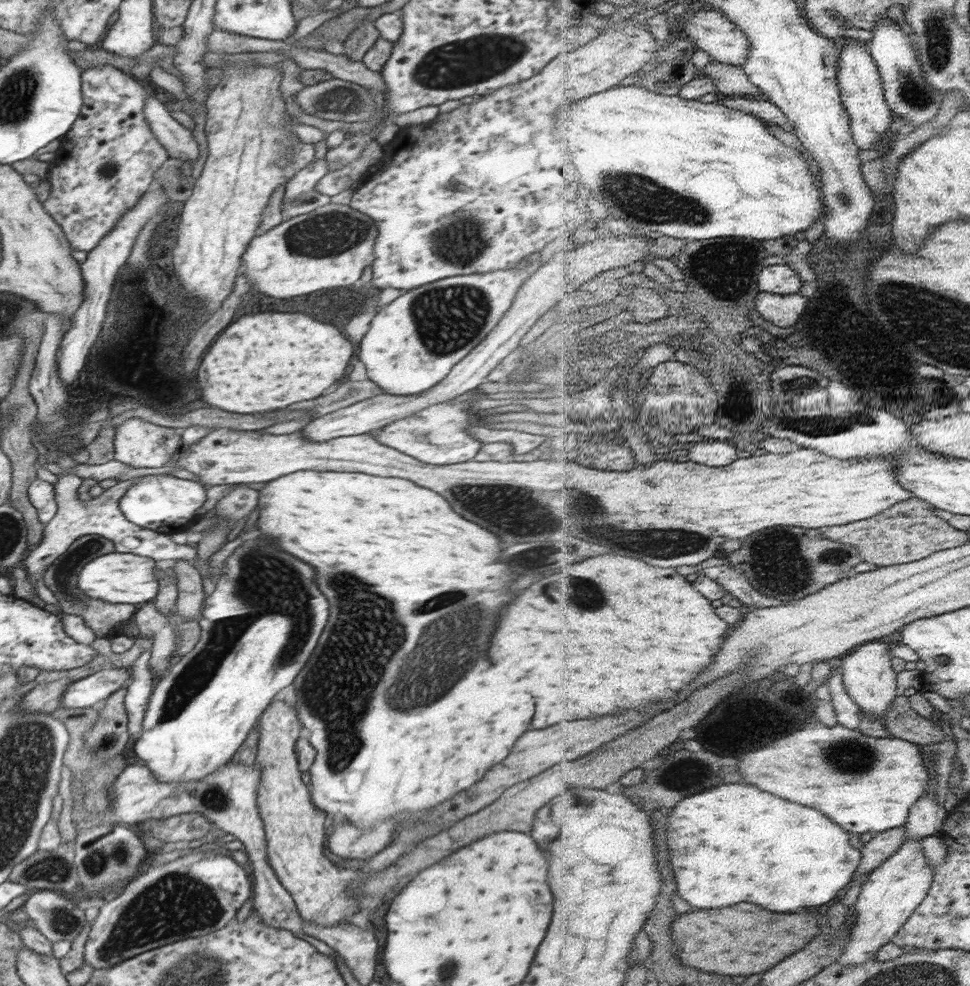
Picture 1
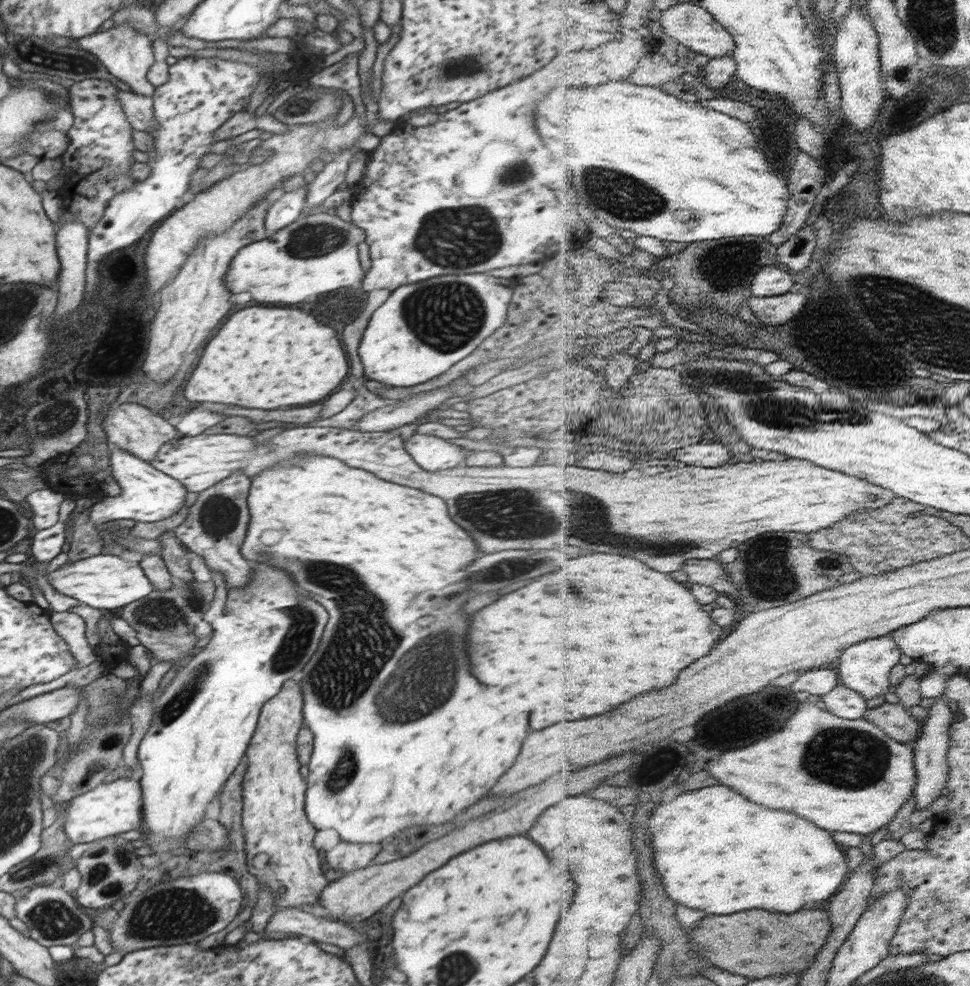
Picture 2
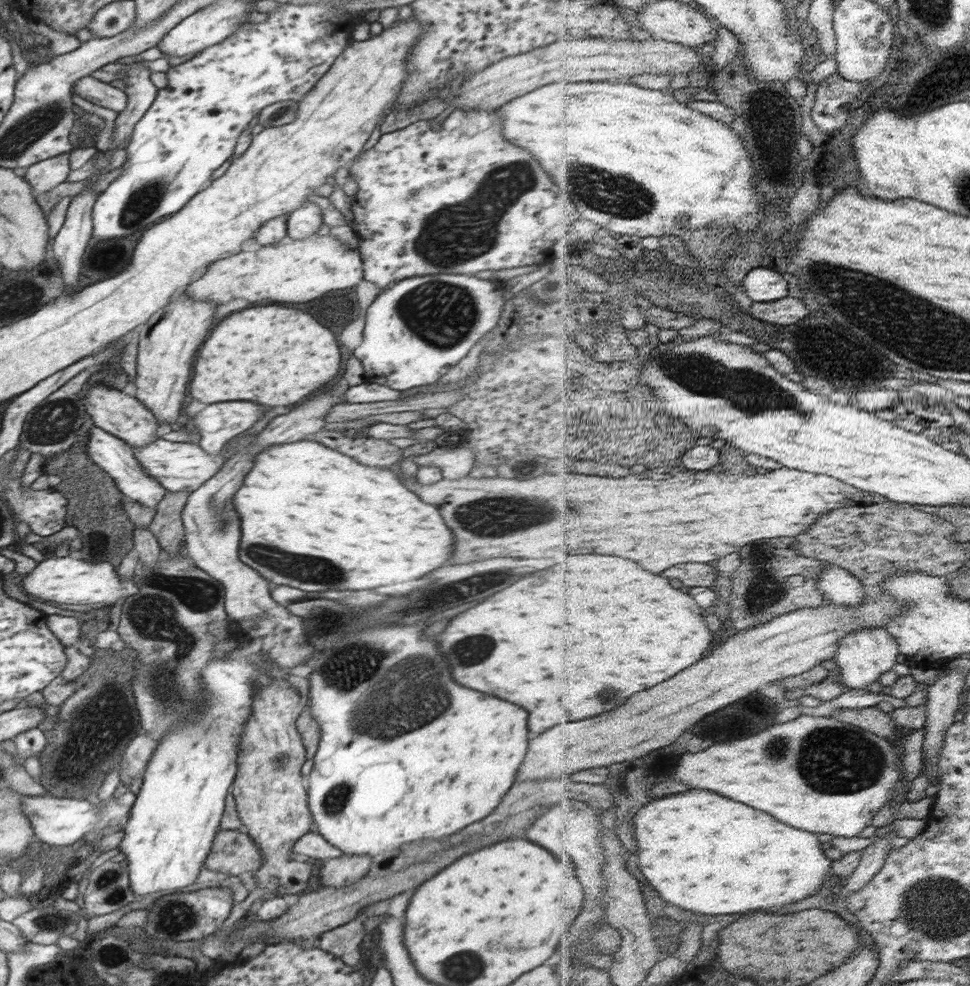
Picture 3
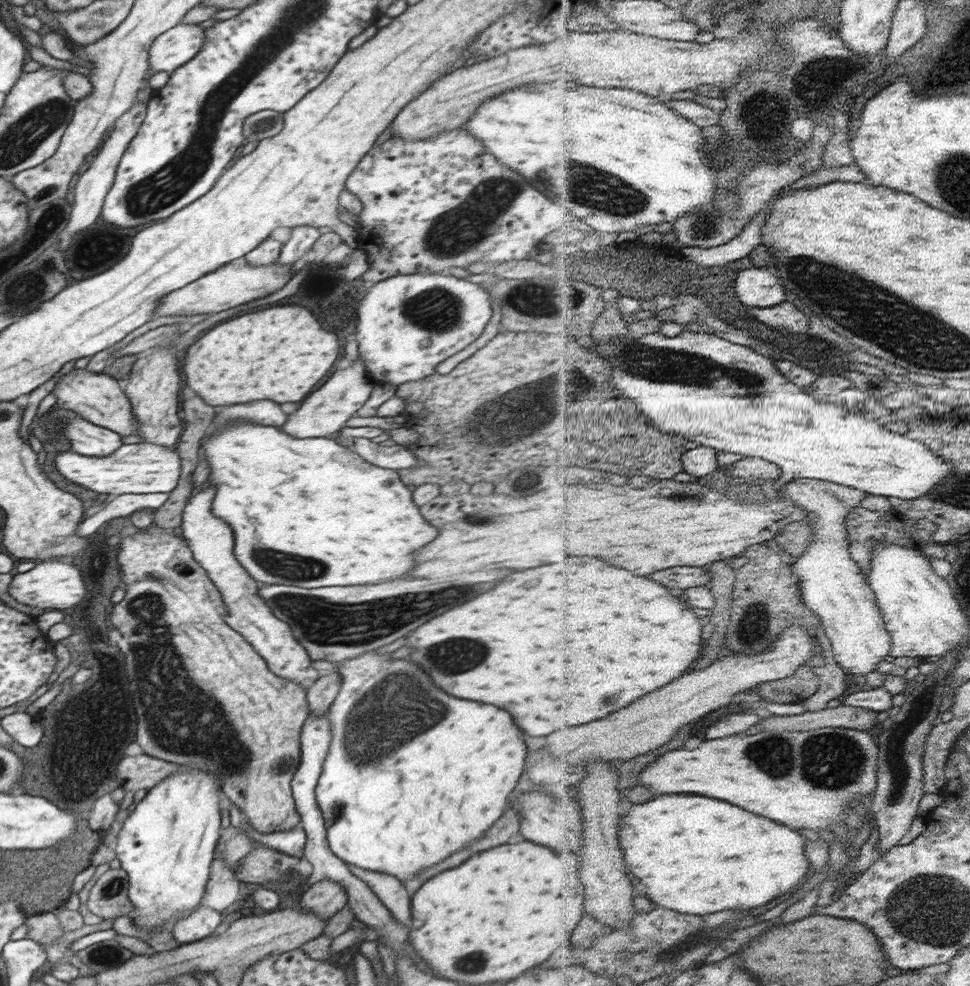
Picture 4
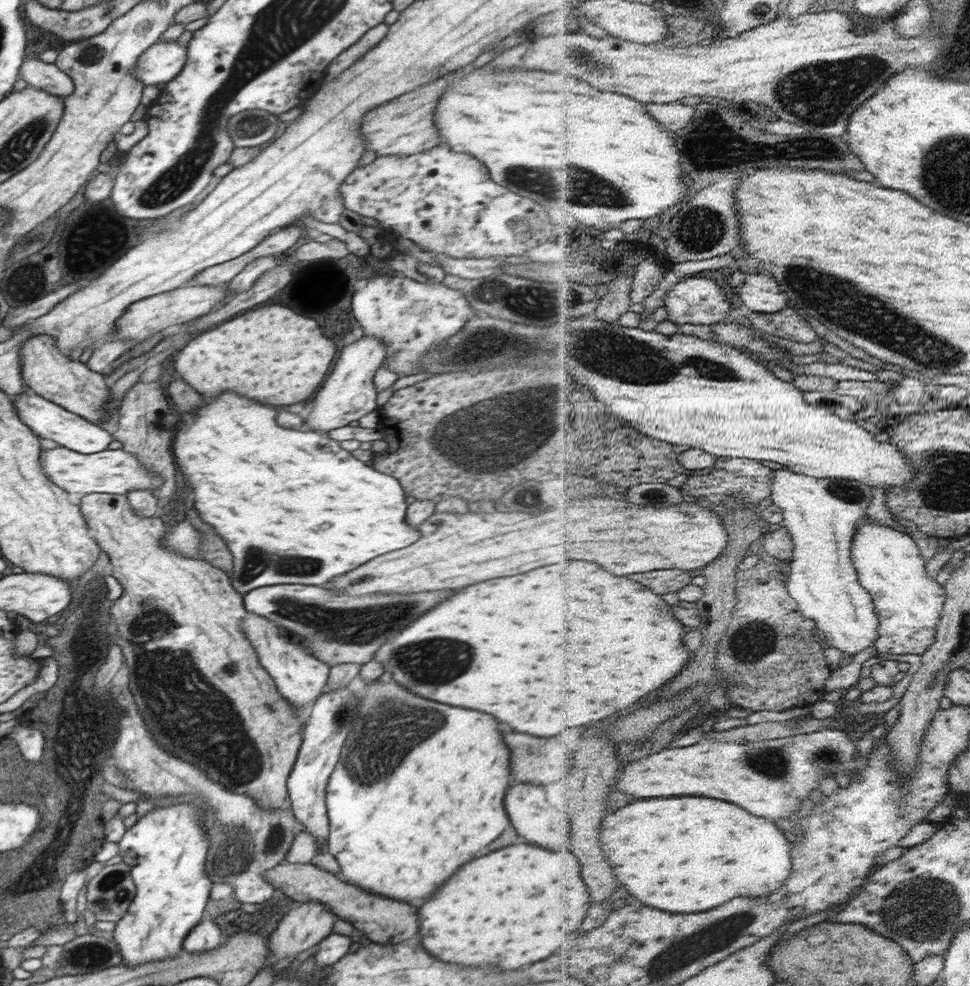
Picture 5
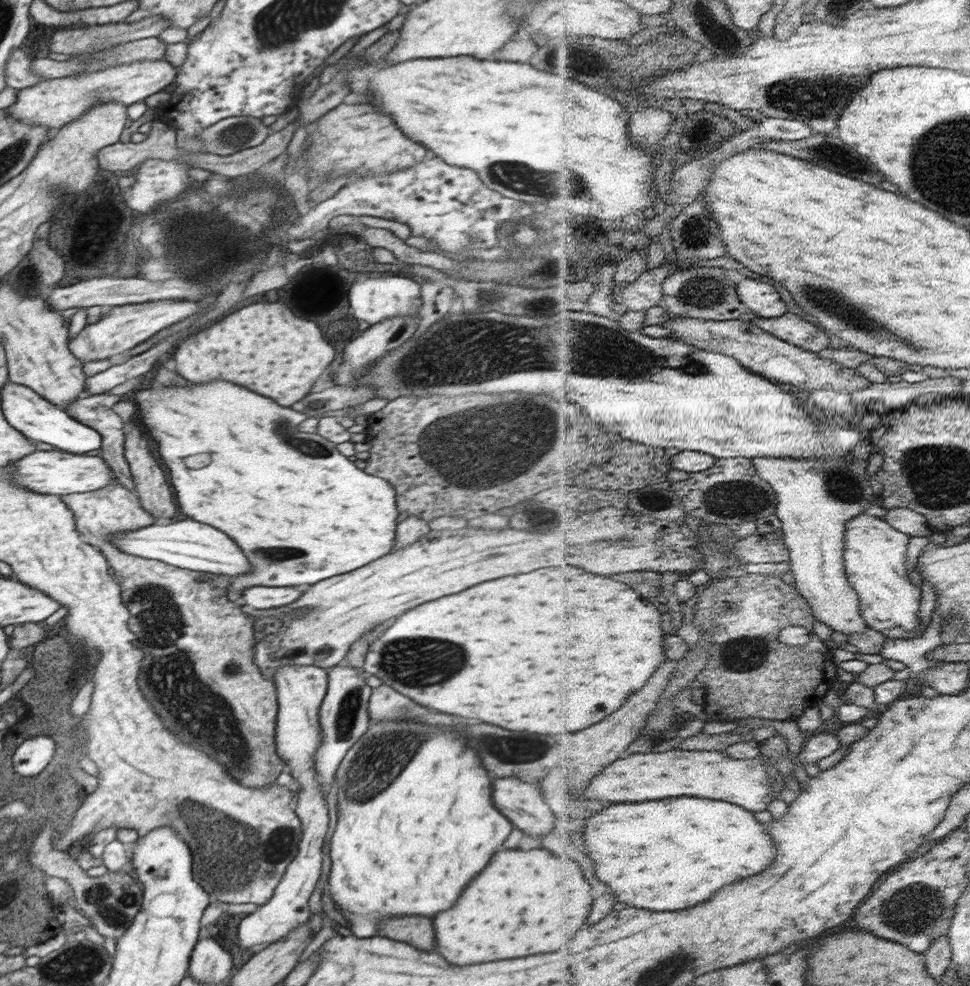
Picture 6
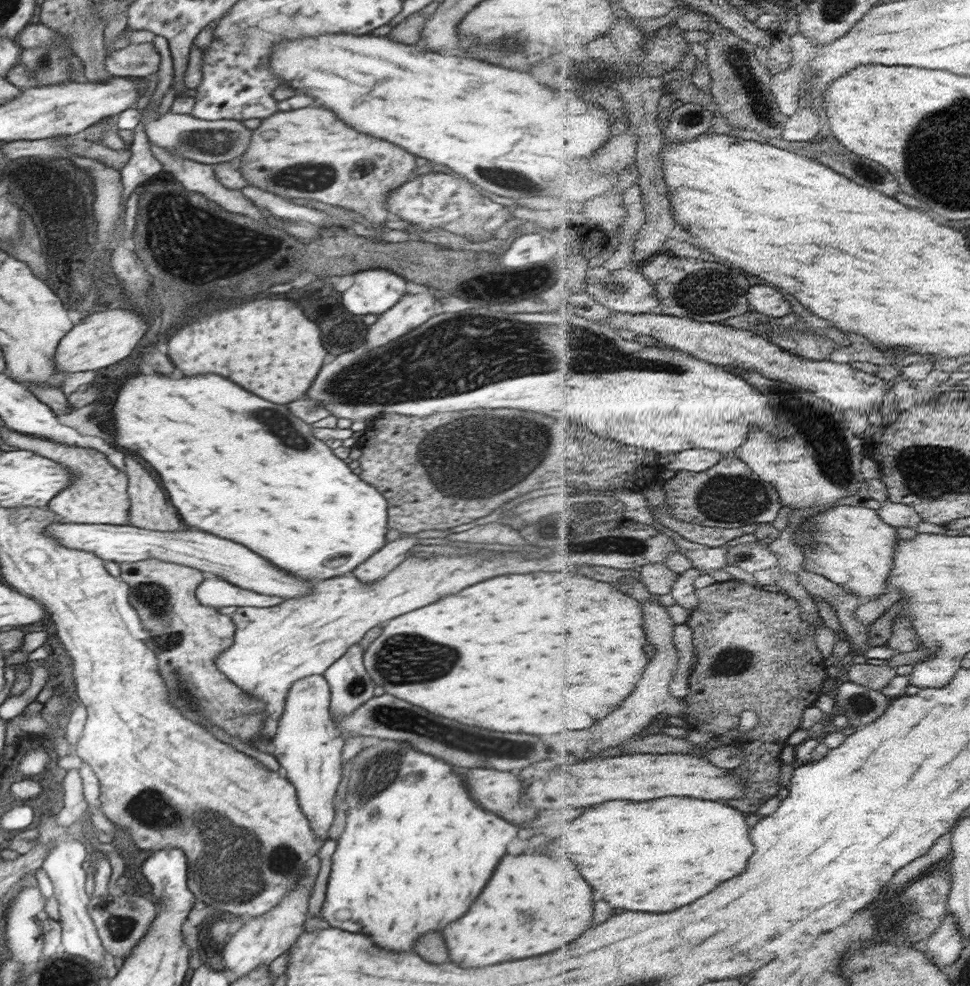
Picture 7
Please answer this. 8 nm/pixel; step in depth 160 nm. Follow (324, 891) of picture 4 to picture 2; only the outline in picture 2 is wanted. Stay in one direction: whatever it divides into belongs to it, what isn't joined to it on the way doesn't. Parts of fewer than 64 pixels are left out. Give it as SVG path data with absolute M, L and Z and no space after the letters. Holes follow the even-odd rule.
M340 841L337 846L327 852L326 862L334 870L352 872L366 868L381 851L380 844L359 844Z

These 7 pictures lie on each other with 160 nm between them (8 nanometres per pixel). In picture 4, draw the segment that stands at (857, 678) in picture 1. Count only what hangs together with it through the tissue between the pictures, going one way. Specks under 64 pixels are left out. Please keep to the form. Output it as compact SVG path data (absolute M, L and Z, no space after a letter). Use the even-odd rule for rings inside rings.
M798 479L787 484L787 495L803 506L808 512L808 520L815 528L815 539L810 548L798 559L796 571L801 580L806 604L823 620L827 636L830 638L838 664L853 676L867 674L876 670L880 662L893 652L893 633L887 628L885 612L882 610L877 592L854 558L851 548L851 534L848 526L849 516L862 506L869 494L859 488L846 486L826 480Z

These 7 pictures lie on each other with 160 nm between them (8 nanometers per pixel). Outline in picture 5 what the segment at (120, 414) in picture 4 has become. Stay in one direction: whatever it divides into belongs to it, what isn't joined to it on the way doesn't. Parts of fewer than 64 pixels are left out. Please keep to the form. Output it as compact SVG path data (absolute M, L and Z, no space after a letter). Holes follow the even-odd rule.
M32 336L22 344L22 379L38 396L91 423L108 422L111 425L116 419L114 414L106 411L112 397L109 395L109 386L105 383L104 374L93 372L79 360L70 360L70 357L60 352L52 336Z

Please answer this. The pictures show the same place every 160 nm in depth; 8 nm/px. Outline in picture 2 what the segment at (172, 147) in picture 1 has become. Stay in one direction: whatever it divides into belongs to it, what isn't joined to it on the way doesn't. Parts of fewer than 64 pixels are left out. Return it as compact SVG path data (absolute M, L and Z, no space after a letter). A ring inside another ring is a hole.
M117 89L117 99L133 130L149 133L155 127L153 97Z

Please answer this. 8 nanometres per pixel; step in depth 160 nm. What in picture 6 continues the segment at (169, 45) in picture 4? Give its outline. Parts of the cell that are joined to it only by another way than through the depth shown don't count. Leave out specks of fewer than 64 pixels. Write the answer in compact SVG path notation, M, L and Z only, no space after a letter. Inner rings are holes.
M163 57L158 60L139 60L130 64L113 65L98 72L82 73L77 77L72 75L44 79L30 88L19 89L16 101L7 107L7 114L24 124L39 124L56 130L80 118L103 100L121 102L128 107L140 102L175 82L177 72L178 69L174 69Z

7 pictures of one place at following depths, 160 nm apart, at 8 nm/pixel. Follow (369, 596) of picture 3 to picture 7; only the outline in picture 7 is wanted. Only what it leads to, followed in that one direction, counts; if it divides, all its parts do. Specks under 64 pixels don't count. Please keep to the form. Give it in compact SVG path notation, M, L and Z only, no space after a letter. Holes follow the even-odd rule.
M136 374L136 376L128 376L124 380L117 395L114 408L112 408L114 446L118 444L120 450L138 454L142 460L146 460L152 466L151 469L162 480L162 486L166 488L168 498L176 507L179 516L184 519L186 524L195 529L222 536L226 540L234 540L238 544L244 544L246 548L250 548L252 552L270 560L274 566L286 570L288 574L294 574L294 576L300 576L300 578L310 581L314 578L329 579L332 576L352 573L354 568L357 568L364 560L368 560L374 552L378 552L386 544L386 533L389 530L387 527L388 511L386 510L388 503L384 496L370 484L364 484L359 476L352 474L352 470L346 466L346 462L336 458L332 454L332 449L324 444L323 439L313 435L312 426L297 416L292 416L286 406L270 404L270 402L246 392L238 384L234 384L222 376L216 376L216 374L184 376L178 380L170 378L170 376L162 376L162 374L150 374L150 376Z

